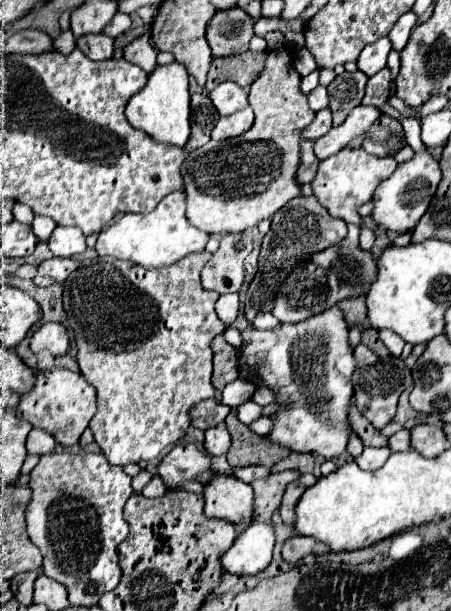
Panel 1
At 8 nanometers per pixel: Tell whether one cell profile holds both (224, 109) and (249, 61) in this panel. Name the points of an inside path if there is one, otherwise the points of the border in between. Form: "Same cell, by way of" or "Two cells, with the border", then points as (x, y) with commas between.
Two cells, with the border (208, 92), (217, 88), (219, 83), (227, 81), (234, 81), (237, 85), (247, 88)

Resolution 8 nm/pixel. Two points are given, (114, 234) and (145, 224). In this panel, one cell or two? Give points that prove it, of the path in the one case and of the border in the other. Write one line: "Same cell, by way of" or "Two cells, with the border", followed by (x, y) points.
Same cell, by way of (131, 234)

